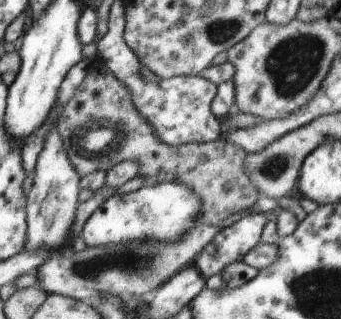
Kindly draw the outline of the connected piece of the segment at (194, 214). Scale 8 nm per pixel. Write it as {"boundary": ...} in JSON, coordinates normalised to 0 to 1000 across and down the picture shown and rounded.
{"boundary":[[[484,571],[314,621],[249,696],[238,743],[255,771],[296,774],[378,762],[390,752],[519,755],[531,734],[592,677],[581,608],[545,580]]]}

